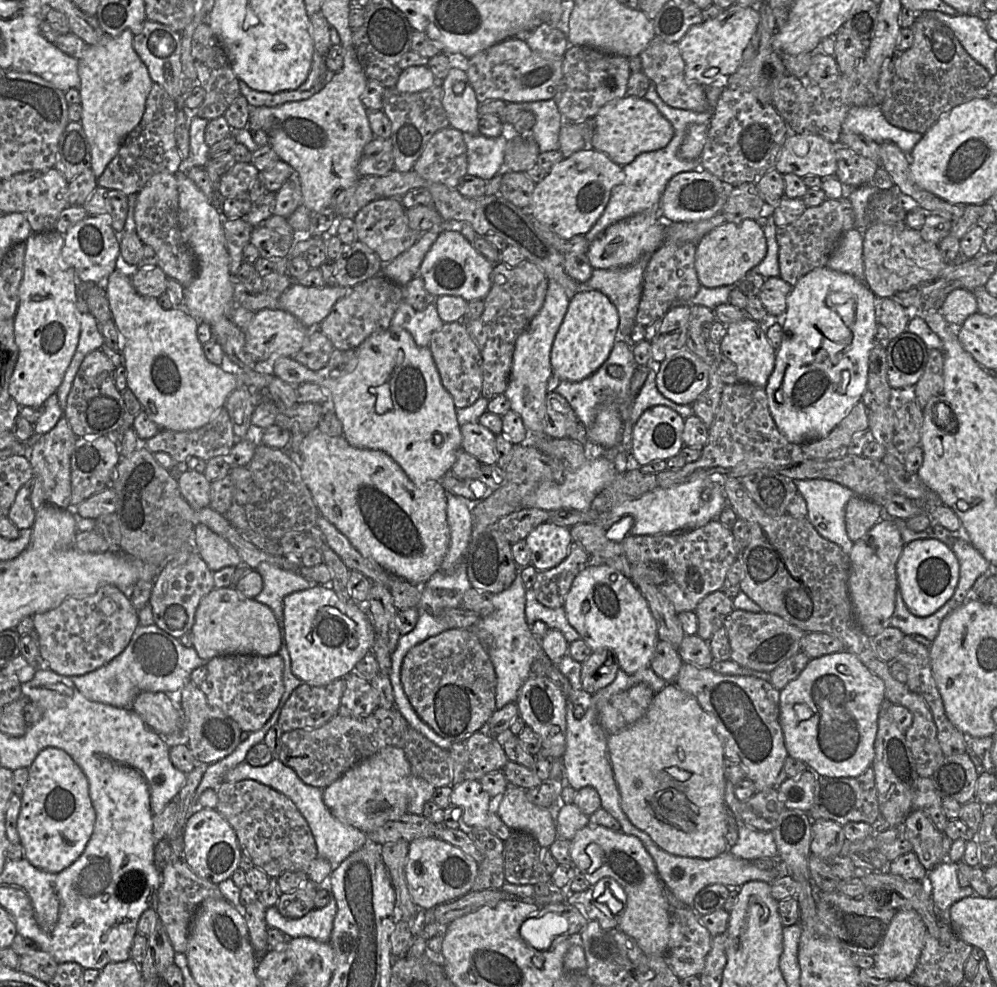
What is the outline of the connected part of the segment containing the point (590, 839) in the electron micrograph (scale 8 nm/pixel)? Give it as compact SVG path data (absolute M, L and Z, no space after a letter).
M587 825L571 840L573 866L583 874L591 887L603 877L611 877L624 889L627 909L619 916L618 929L634 938L646 954L665 956L670 933L670 905L663 894L655 862L642 842L633 835L612 831L598 825Z

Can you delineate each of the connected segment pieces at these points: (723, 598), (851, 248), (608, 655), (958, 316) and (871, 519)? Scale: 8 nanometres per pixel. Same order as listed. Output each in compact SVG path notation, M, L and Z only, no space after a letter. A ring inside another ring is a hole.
M721 590L707 595L695 609L698 618L697 635L709 642L712 636L724 626L725 619L734 609L733 600Z
M858 228L845 231L826 266L864 282L863 231Z
M608 650L592 652L581 663L582 689L594 694L611 684L620 669L612 653Z
M965 288L953 290L946 297L939 312L958 330L970 315L978 312L974 293Z
M854 495L846 505L845 523L849 538L855 543L865 536L882 516L881 505Z

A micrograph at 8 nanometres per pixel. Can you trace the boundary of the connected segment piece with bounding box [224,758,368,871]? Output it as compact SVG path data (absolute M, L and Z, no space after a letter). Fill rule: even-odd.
M273 758L265 766L252 766L244 761L229 770L224 777L226 782L238 782L252 779L270 786L289 797L308 822L316 841L318 857L327 860L332 871L337 868L350 854L368 844L368 835L351 825L344 824L335 818L323 801L323 789L304 783L296 772L284 765L279 758Z

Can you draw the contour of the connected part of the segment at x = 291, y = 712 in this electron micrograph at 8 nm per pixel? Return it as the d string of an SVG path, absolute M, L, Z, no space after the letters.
M344 678L322 686L301 683L286 701L277 724L283 732L322 726L338 714L345 685Z

